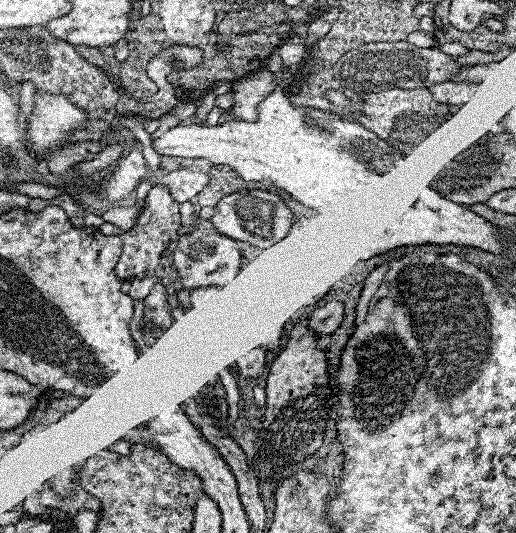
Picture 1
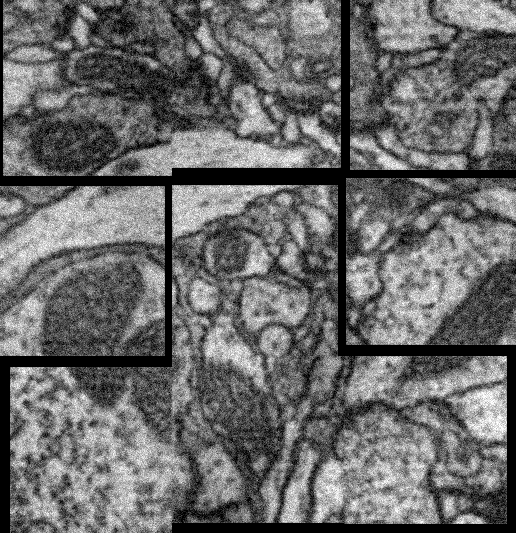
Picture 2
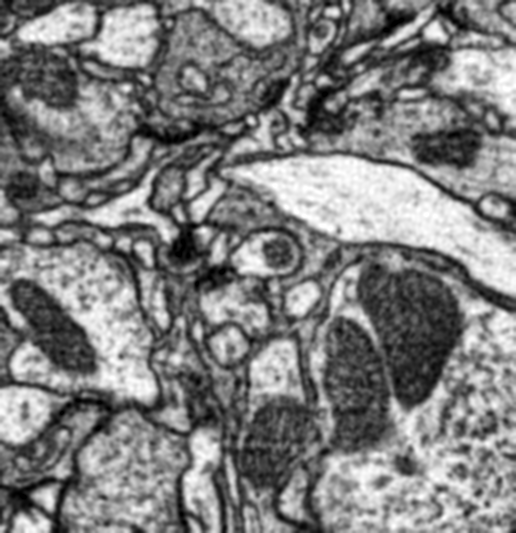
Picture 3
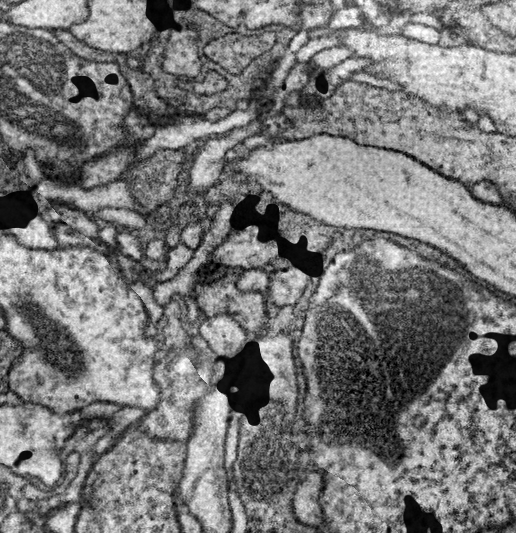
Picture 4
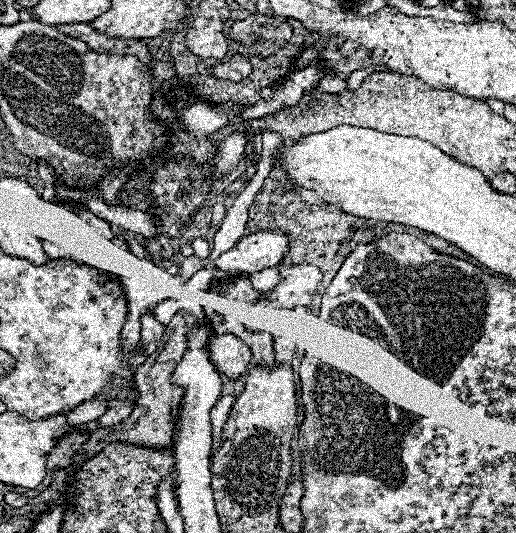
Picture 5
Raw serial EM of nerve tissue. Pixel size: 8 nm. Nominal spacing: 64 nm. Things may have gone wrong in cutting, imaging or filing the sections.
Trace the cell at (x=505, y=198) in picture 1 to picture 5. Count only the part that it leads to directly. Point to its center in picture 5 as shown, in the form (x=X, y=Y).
(x=504, y=182)

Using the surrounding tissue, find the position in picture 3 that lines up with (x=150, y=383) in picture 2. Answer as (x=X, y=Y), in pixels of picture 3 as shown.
(x=368, y=375)

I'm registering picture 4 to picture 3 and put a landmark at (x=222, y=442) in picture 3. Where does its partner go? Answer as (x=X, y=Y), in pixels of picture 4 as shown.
(x=224, y=444)

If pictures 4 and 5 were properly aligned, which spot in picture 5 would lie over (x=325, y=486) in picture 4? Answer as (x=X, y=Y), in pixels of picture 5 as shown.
(x=308, y=495)

